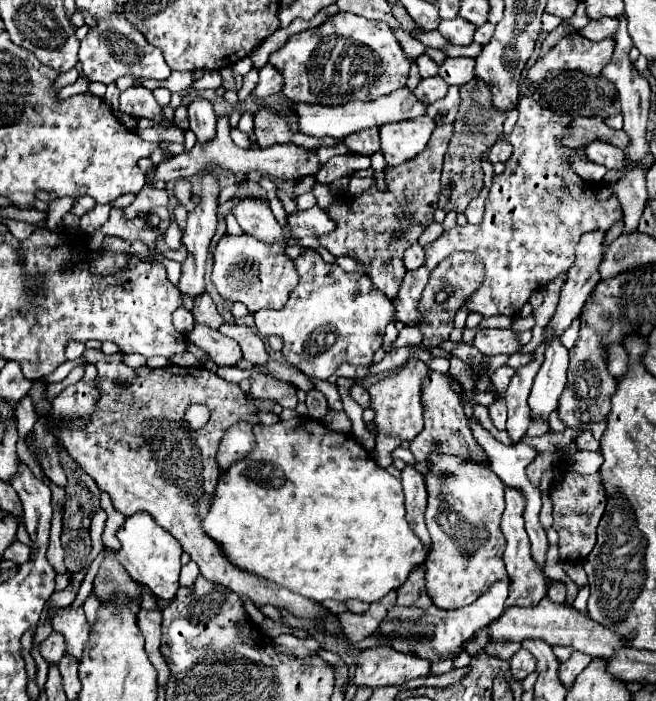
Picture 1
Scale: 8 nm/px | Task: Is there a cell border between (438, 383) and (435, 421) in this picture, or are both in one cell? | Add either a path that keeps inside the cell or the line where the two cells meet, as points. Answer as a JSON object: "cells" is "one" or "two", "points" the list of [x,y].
{"cells":"one","points":[[435,402]]}

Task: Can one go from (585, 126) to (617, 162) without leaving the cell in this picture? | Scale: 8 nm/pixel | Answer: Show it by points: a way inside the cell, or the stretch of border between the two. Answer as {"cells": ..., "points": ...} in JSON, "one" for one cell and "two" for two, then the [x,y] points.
{"cells":"two","points":[[584,149],[594,142],[605,142],[614,145],[619,149],[623,149]]}

